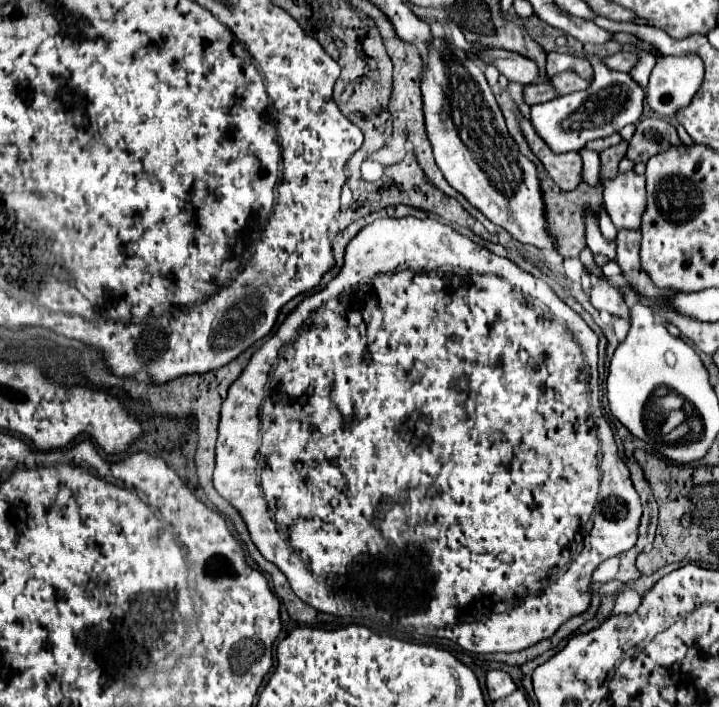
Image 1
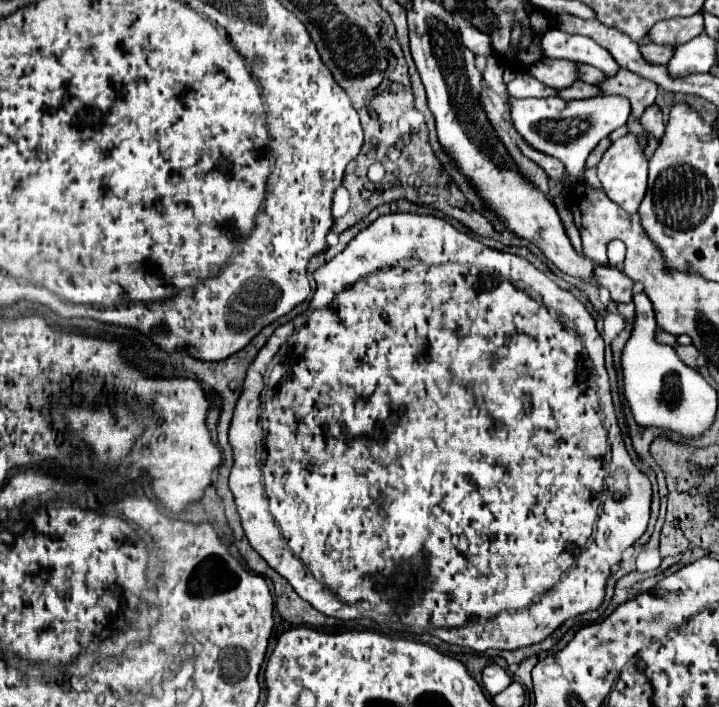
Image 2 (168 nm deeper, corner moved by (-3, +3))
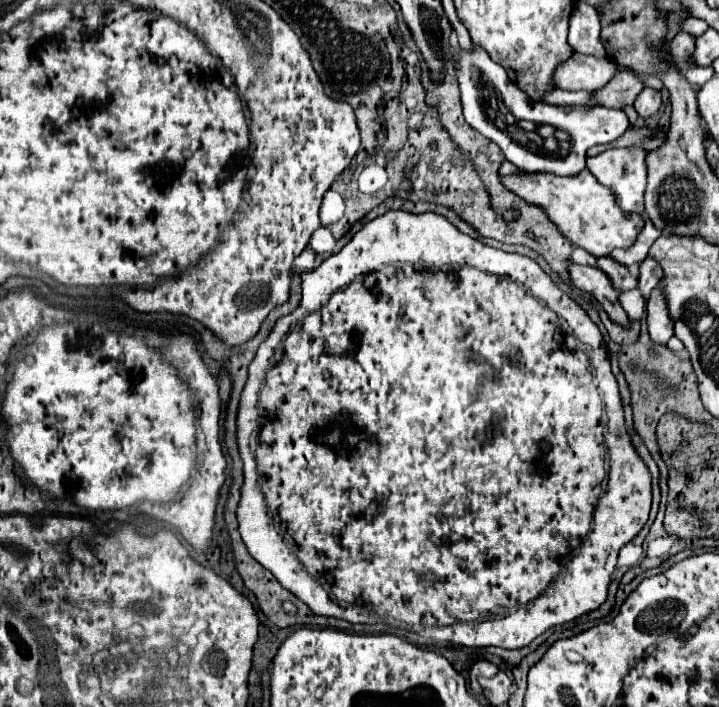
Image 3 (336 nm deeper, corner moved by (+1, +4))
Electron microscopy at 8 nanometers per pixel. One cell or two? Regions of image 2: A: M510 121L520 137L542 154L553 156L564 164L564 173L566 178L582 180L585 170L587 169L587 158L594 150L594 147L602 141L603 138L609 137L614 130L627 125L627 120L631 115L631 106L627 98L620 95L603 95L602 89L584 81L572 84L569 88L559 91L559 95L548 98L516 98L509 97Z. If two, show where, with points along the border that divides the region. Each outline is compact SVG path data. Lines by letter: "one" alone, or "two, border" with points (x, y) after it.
A: two, border (559, 94), (564, 99), (593, 98), (603, 95)

